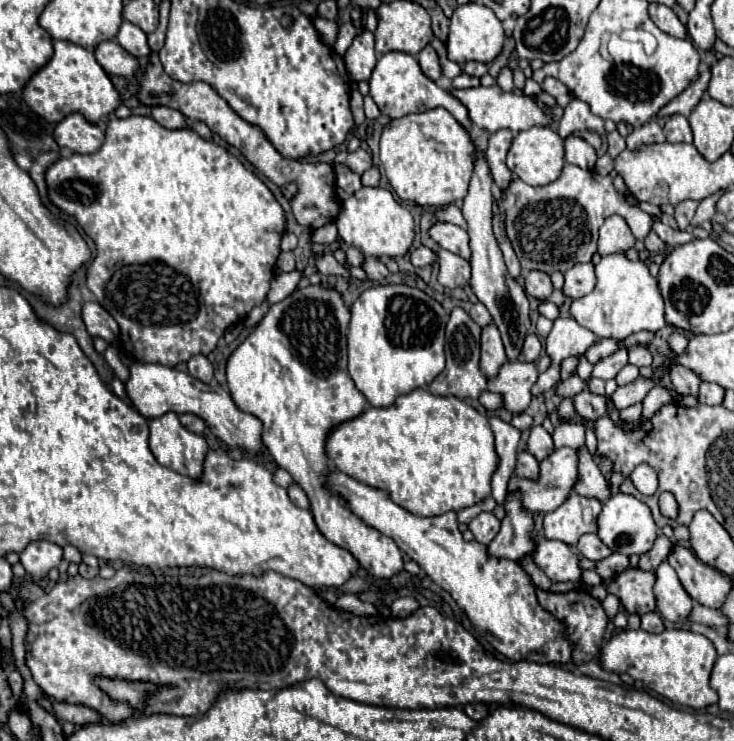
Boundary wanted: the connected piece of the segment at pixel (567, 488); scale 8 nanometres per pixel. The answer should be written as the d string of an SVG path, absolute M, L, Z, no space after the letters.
M559 448L539 462L539 482L527 482L525 478L513 476L509 490L519 488L523 494L523 506L529 512L553 512L571 494L577 482L579 456L573 448Z

